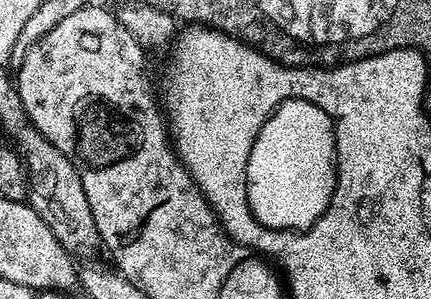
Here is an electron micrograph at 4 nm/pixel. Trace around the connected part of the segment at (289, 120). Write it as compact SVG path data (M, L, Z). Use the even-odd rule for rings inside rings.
M288 99L284 103L280 103L274 109L274 112L267 117L266 122L260 127L260 131L256 135L256 143L252 143L252 151L248 155L248 167L246 168L246 190L248 191L248 203L250 210L254 212L254 218L264 227L269 229L293 229L301 231L310 229L326 212L330 198L332 196L332 182L335 180L334 165L336 169L336 146L334 143L334 122L320 107L316 107L316 103L308 103L304 99Z

